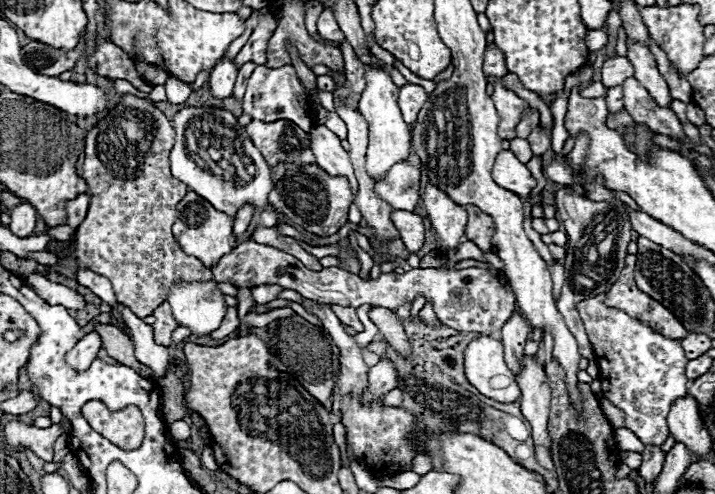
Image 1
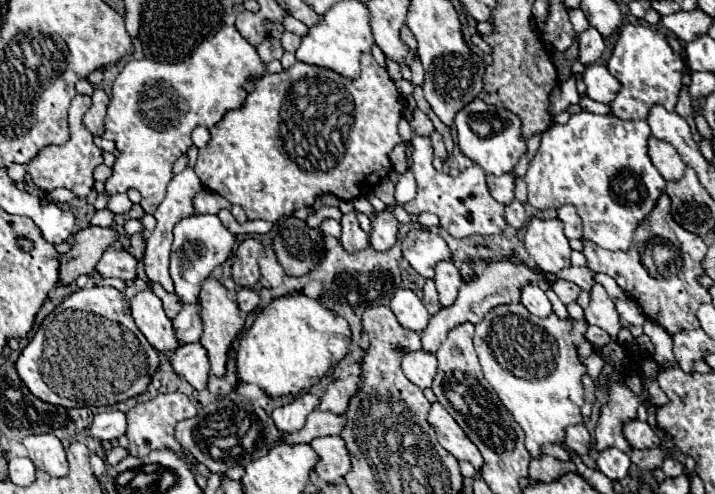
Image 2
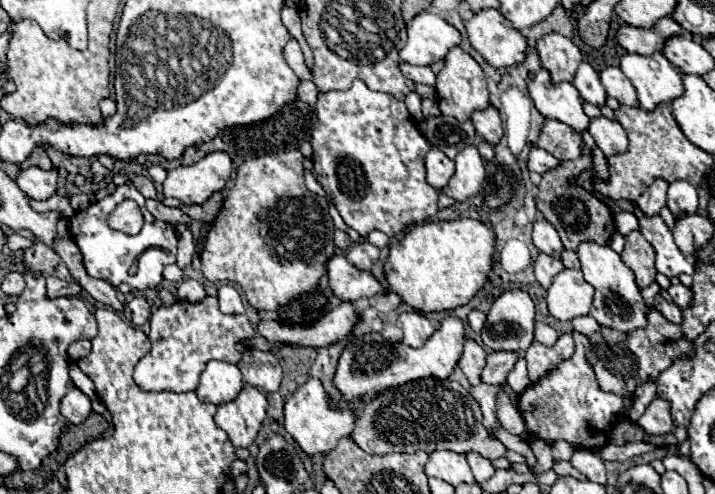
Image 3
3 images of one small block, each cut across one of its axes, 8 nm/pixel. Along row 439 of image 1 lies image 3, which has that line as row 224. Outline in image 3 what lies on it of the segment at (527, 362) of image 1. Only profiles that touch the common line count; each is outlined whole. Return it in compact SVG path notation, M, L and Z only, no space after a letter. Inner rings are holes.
M534 220L534 230L532 230L532 240L534 246L554 258L560 258L560 252L564 250L558 232L546 222L546 220Z

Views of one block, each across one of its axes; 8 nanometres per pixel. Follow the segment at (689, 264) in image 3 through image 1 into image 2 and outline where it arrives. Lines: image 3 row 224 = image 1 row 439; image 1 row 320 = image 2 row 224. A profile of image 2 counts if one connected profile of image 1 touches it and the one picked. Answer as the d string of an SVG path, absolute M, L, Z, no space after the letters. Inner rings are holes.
M592 112L572 114L566 124L554 124L542 134L542 144L528 164L524 182L528 186L528 204L538 210L560 208L574 204L584 224L584 238L592 240L606 250L628 250L632 246L634 230L654 210L660 194L664 192L666 180L654 168L648 158L648 122L620 120L612 114L600 116Z

